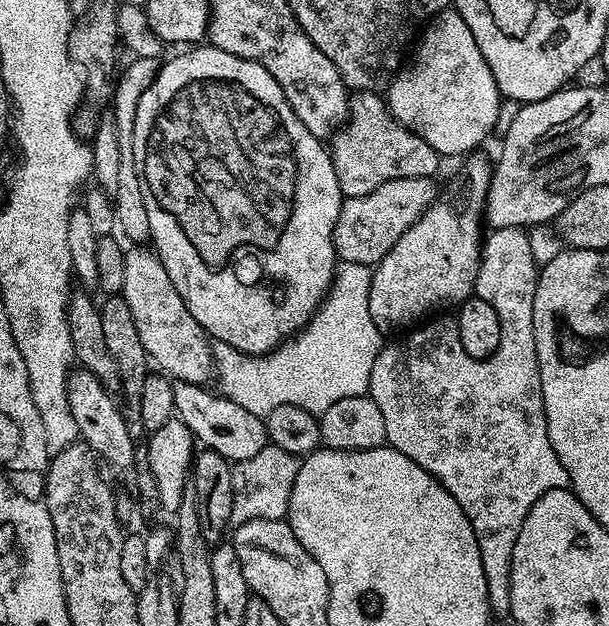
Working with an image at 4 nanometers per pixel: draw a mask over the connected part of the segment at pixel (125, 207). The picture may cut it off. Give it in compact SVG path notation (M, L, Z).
M139 58L130 61L130 66L126 68L125 75L120 75L116 81L113 96L111 99L111 109L114 112L115 124L118 126L119 152L122 160L119 164L119 189L112 196L113 207L117 213L117 225L120 233L125 233L130 243L145 244L150 241L149 221L147 220L147 204L143 200L143 188L141 187L141 177L135 164L135 152L133 151L133 129L135 128L135 112L139 112L139 100L143 92L152 84L156 77L159 62L155 58Z

